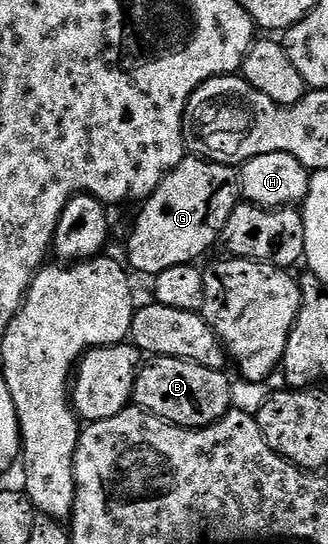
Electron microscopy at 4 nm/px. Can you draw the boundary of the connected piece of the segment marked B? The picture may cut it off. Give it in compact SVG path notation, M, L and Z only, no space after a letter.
M153 357L137 372L132 402L142 411L150 411L177 427L210 427L232 408L232 382L227 376L225 371L216 371L186 359Z

